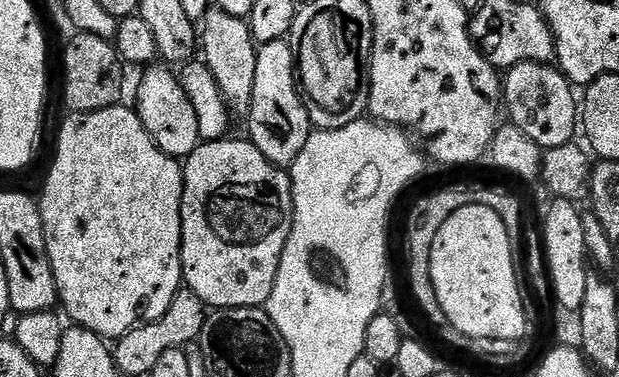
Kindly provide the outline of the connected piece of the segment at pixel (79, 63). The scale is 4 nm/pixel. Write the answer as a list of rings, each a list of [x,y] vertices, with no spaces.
[[[71,34],[62,55],[62,95],[69,110],[74,113],[99,111],[113,107],[122,95],[122,70],[124,64],[118,57],[118,49],[108,39],[95,35]]]

